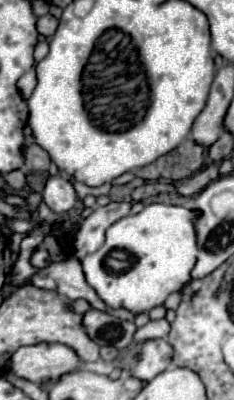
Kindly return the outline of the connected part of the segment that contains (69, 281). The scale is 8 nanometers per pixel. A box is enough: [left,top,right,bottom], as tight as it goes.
[30,257,110,311]

